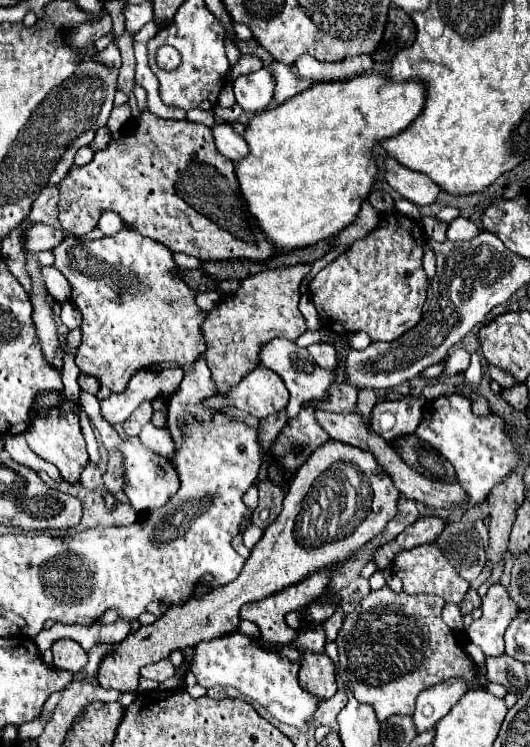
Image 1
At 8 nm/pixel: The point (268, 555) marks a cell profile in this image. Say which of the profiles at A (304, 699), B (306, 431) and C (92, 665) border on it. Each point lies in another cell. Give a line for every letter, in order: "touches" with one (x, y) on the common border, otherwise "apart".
A: touches (215, 638)
B: touches (309, 455)
C: touches (103, 659)

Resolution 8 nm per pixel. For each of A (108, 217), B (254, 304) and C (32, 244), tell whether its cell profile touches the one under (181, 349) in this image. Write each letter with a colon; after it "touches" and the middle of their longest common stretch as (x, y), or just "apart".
A: touches (114, 233)
B: touches (201, 334)
C: touches (59, 242)

